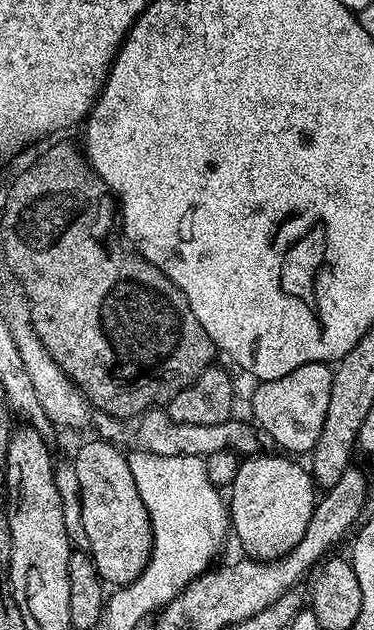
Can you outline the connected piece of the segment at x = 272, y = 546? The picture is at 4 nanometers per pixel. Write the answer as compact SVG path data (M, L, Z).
M253 454L237 466L233 483L227 488L227 507L231 532L241 543L246 557L255 560L278 560L286 556L303 538L307 522L311 522L315 507L315 481L310 469L296 464L285 454L261 456Z

